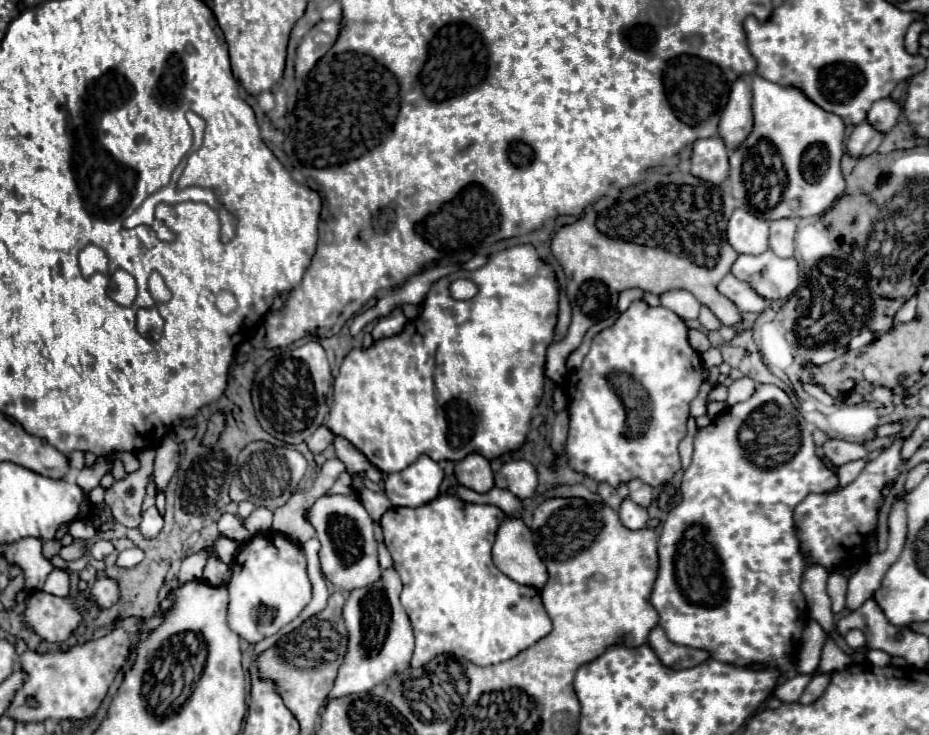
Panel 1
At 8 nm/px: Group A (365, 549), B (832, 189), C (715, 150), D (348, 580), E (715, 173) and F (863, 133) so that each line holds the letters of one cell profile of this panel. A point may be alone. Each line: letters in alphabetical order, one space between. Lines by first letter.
A D
B
C E
F

